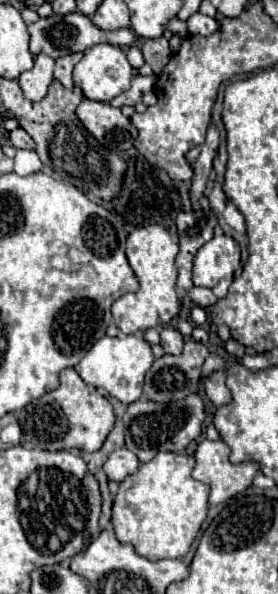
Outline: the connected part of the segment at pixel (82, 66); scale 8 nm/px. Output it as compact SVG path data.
M100 43L100 45L86 49L82 61L74 67L76 87L80 87L86 99L92 99L92 101L112 101L114 97L118 97L130 87L130 79L132 79L132 67L124 51L108 43Z

